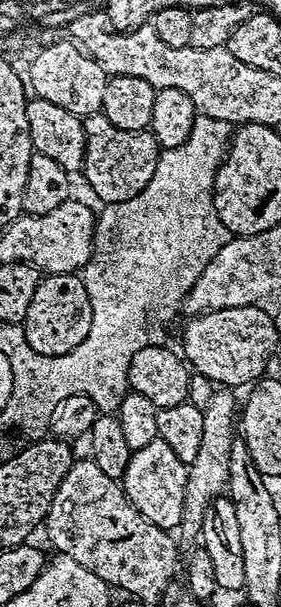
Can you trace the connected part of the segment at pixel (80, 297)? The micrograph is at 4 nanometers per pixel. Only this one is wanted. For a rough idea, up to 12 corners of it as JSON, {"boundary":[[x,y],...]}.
{"boundary":[[71,272],[41,278],[23,327],[31,350],[62,356],[91,330]]}

